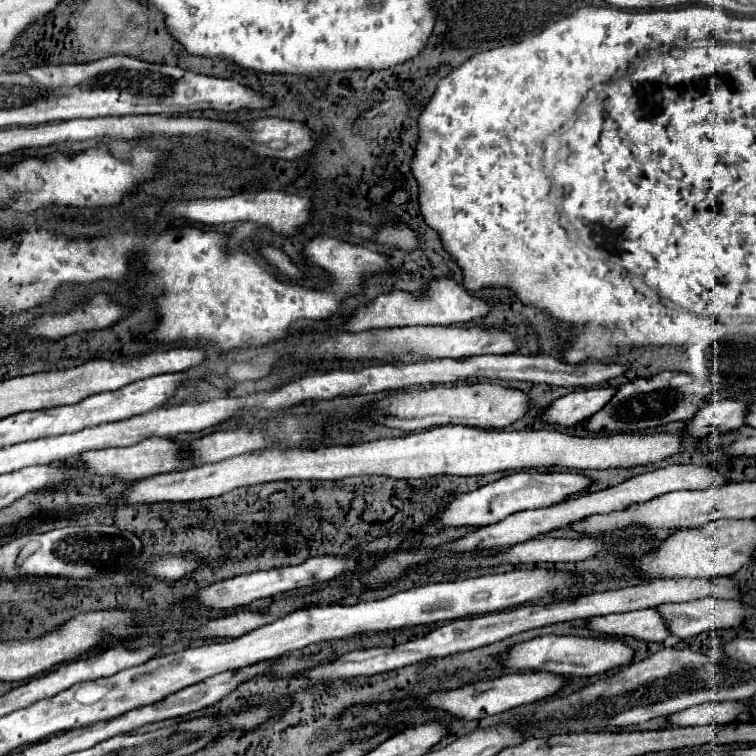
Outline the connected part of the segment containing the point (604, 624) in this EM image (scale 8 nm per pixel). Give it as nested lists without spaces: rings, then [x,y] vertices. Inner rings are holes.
[[[657,609],[593,617],[589,621],[589,627],[601,635],[611,637],[635,637],[645,641],[665,641],[669,637],[667,621]]]

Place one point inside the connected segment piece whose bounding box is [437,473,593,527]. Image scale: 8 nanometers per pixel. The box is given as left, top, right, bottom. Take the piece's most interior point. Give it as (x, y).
(517, 492)

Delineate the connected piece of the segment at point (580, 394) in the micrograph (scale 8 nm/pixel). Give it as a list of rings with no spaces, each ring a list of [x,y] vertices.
[[[607,385],[607,387],[593,387],[593,389],[581,389],[581,391],[569,393],[553,401],[553,405],[541,415],[541,419],[547,423],[571,427],[601,411],[611,401],[615,391],[617,391],[615,387]]]

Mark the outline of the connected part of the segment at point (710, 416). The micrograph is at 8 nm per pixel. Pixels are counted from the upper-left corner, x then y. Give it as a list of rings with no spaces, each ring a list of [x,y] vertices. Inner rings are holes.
[[[737,399],[709,403],[689,421],[687,433],[693,437],[705,437],[709,435],[709,429],[717,433],[737,431],[745,425],[745,413],[749,411],[749,405],[751,403]]]

